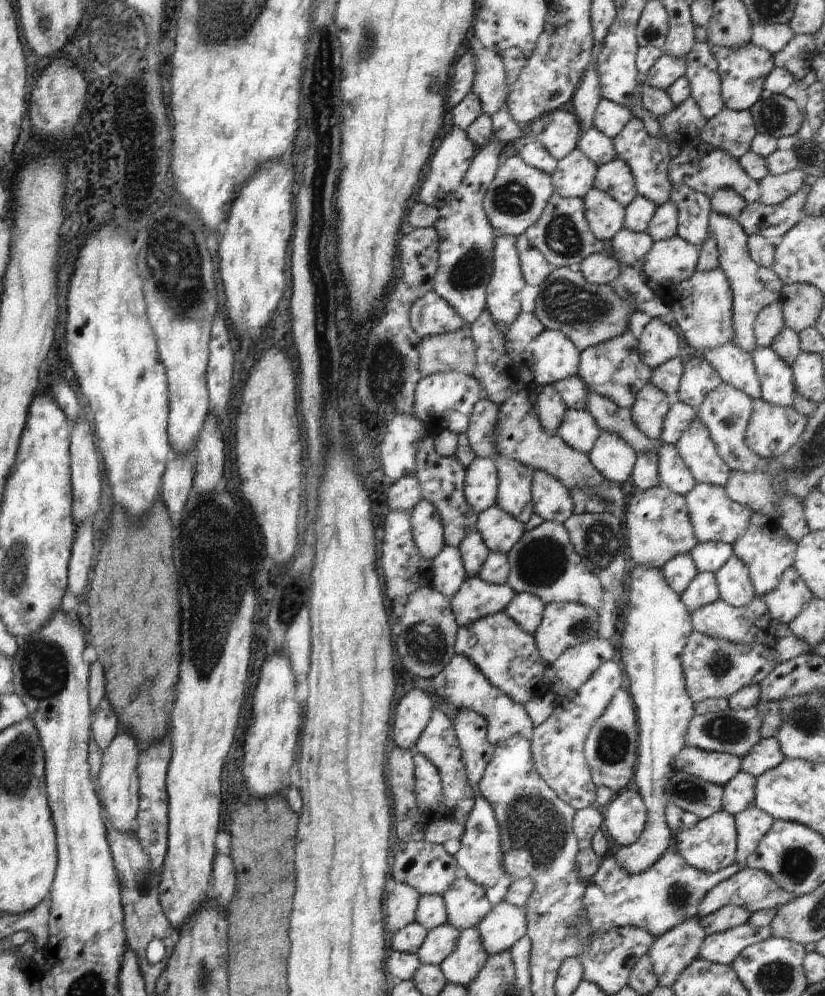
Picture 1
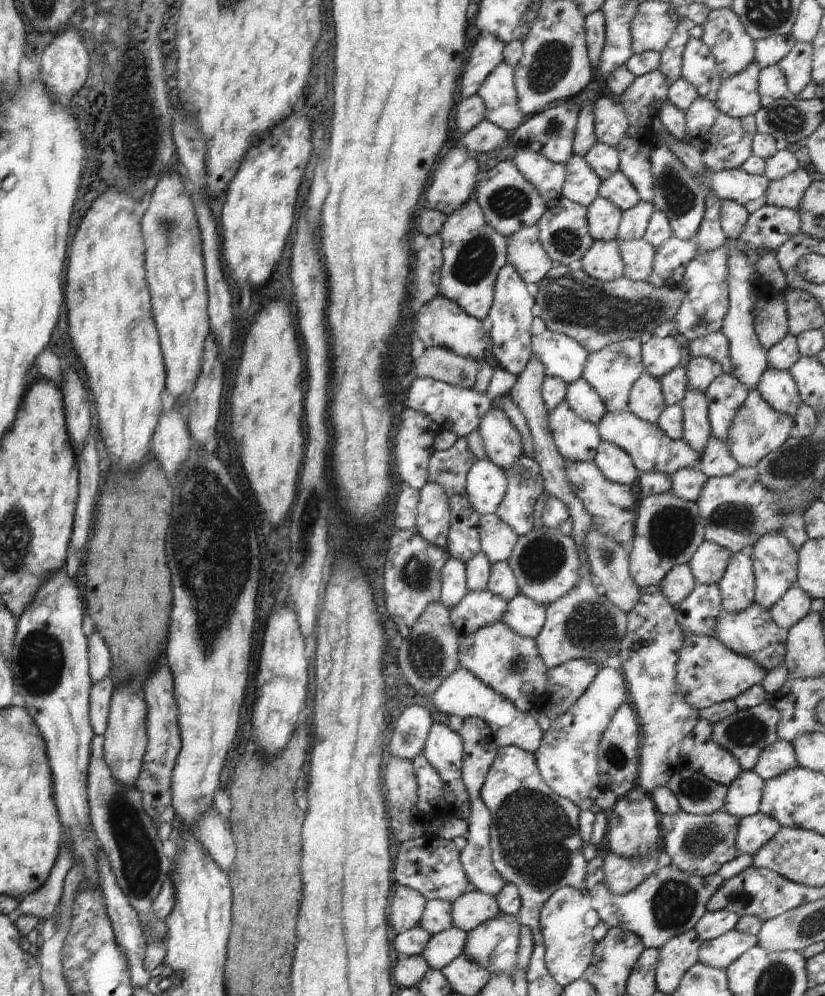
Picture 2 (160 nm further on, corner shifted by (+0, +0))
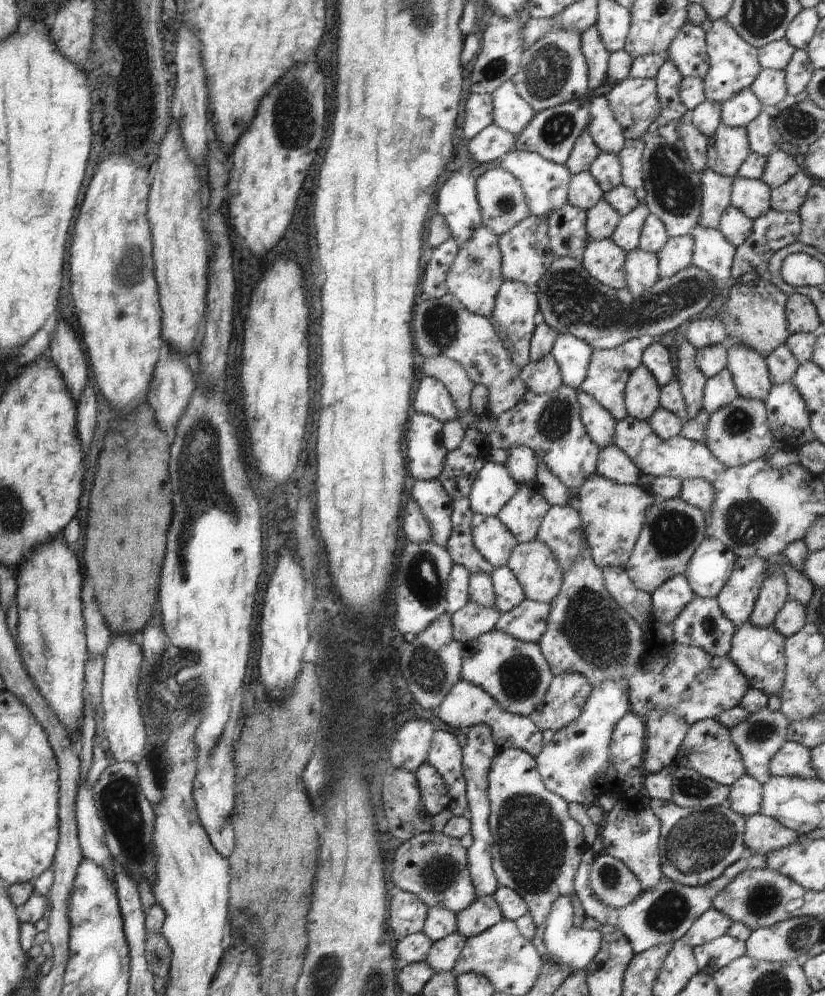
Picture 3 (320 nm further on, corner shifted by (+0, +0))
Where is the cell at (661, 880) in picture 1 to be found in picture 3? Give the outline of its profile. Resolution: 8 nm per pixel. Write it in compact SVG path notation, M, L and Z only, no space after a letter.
M588 847L582 855L574 877L573 887L576 896L582 903L582 910L585 916L592 916L601 922L602 925L612 925L622 931L622 934L629 940L630 946L635 954L644 952L649 948L664 943L673 943L680 941L681 938L690 930L692 923L702 916L703 912L713 908L713 900L726 888L730 881L744 871L754 871L767 868L767 860L765 855L752 855L745 859L740 859L731 864L717 879L712 880L708 884L687 887L683 884L663 878L650 891L642 891L634 902L627 904L625 907L613 909L603 902L600 902L594 895L589 881L589 874L592 863L595 861L596 853Z

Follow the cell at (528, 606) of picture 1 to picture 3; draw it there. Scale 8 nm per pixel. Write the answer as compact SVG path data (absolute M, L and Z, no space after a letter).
M524 599L516 608L500 614L495 629L521 641L538 643L546 632L549 612L550 603Z

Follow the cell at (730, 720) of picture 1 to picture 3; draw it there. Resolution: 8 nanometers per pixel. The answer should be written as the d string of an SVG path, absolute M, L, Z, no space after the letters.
M762 709L760 712L751 714L738 726L731 728L731 737L735 747L740 751L742 760L748 775L753 776L758 782L765 785L772 776L769 764L779 748L787 741L786 735L789 720L780 711L772 712L770 709Z

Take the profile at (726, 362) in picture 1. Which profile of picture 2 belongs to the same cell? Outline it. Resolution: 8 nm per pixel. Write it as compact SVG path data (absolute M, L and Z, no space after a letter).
M720 330L710 336L700 337L689 342L693 357L708 357L721 364L724 373L731 372L729 357L729 342L726 335Z

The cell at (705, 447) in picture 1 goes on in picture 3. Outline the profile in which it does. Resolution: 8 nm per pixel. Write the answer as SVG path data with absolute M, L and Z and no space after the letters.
M676 329L672 332L677 339L678 379L682 396L687 406L686 420L693 419L703 408L703 394L707 376L702 374L696 362L696 349L686 335Z

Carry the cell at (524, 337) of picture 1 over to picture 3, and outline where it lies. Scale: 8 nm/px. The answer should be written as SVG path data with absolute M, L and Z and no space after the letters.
M559 333L550 353L560 367L564 384L578 390L586 378L593 351L587 342L568 333Z

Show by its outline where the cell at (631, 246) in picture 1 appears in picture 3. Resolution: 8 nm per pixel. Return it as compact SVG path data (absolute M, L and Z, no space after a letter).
M640 248L625 255L627 289L633 297L639 297L660 280L659 260L656 254L647 253Z

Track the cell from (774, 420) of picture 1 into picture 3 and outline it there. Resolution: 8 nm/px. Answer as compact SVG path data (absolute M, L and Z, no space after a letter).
M740 396L709 415L708 426L705 430L705 444L726 468L762 459L766 453L773 452L778 446L770 430L764 403Z

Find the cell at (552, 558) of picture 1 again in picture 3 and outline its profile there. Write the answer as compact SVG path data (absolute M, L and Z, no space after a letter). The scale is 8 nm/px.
M542 541L517 543L507 566L520 583L526 599L551 603L562 588L564 573L550 547Z

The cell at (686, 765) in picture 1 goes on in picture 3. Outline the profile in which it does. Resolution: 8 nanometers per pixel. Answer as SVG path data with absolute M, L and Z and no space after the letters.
M702 719L689 726L684 742L678 747L674 763L678 767L694 769L704 778L729 787L747 774L742 755L733 743L731 732L716 719Z

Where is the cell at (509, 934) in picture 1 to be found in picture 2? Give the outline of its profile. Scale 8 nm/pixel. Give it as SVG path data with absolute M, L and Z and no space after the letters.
M500 912L497 917L477 926L467 933L463 953L476 964L479 964L491 975L503 974L514 980L517 972L517 950L519 949L519 930L521 924L517 917Z

